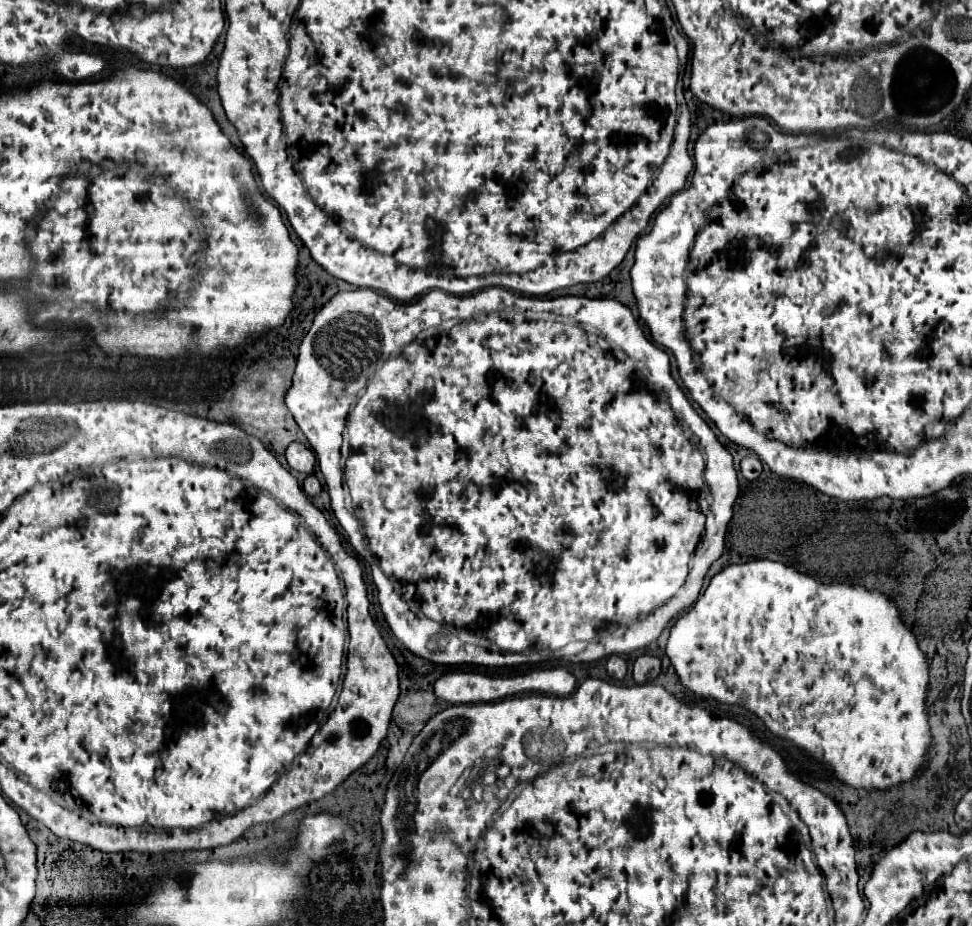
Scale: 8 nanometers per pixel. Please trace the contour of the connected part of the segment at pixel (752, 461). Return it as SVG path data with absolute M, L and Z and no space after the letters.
M748 455L748 457L744 457L742 463L740 463L740 471L742 471L744 479L754 481L754 479L758 479L758 475L762 473L762 463L758 461L756 455Z

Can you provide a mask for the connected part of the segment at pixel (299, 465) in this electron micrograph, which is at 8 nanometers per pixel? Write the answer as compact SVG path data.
M290 443L286 449L286 461L294 471L312 473L314 469L314 453L304 443Z

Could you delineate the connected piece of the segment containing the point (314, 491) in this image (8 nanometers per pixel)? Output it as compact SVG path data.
M308 475L308 477L304 479L302 487L304 487L304 491L306 491L310 497L316 497L316 495L320 495L320 491L322 491L322 487L320 487L320 481L316 479L316 475Z

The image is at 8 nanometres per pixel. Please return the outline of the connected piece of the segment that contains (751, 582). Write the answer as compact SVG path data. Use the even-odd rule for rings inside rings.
M756 559L744 565L728 565L712 577L710 585L698 597L694 607L674 623L674 629L670 631L670 639L666 645L666 655L670 657L684 687L702 697L714 697L724 703L738 703L748 707L766 723L766 727L772 733L794 741L814 759L830 765L834 775L846 785L864 789L888 789L890 785L898 785L900 781L910 781L914 773L926 763L926 749L932 741L924 705L928 687L928 661L924 653L918 649L916 637L902 623L894 603L878 591L868 591L864 587L816 583L812 577L802 575L784 563L766 559Z

